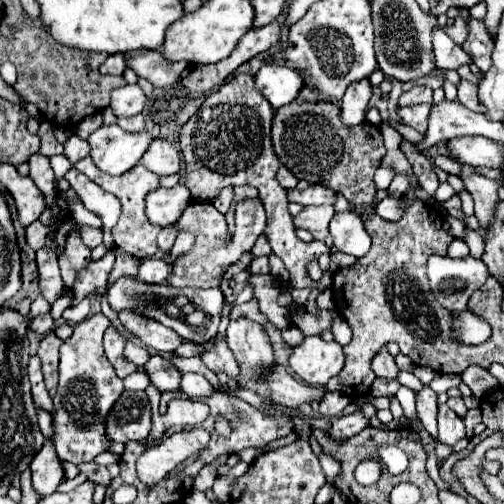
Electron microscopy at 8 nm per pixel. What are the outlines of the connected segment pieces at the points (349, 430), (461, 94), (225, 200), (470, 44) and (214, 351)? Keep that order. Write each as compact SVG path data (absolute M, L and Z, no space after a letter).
M355 410L353 414L335 418L333 420L333 428L329 430L329 434L333 438L337 438L337 440L343 440L343 438L351 438L351 436L359 434L367 426L369 426L369 418L365 418L365 414L361 410Z
M459 80L457 84L457 100L473 112L483 112L483 106L477 100L477 86L469 80Z
M227 186L227 188L223 188L223 190L217 194L213 206L215 206L221 214L227 214L227 210L229 210L229 206L231 206L231 200L233 200L233 186Z
M469 16L467 26L469 26L469 36L463 44L463 50L473 50L473 64L477 64L479 70L485 74L491 68L493 40L489 38L483 20L475 20L473 16Z
M217 334L217 342L211 350L205 350L201 354L201 360L213 370L213 372L225 372L227 376L233 376L237 378L239 374L239 368L237 368L237 362L235 362L235 356L231 354L231 350L227 348L227 342Z

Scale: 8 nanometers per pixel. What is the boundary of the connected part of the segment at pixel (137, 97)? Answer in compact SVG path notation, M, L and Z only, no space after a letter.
M135 84L135 86L121 86L115 88L111 92L111 110L115 114L115 118L131 118L141 114L145 106L145 94L143 90Z

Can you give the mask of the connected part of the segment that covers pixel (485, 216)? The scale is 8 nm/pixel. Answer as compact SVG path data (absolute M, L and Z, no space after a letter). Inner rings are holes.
M463 166L461 180L465 182L467 190L473 194L473 200L475 200L475 216L479 220L481 232L487 232L489 226L491 226L491 222L495 220L495 206L499 202L497 190L499 190L501 182L499 180L493 180L493 178L477 176L473 172L473 168L469 168L469 166Z

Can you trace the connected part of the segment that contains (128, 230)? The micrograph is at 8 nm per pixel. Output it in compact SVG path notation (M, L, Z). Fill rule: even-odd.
M89 156L83 158L83 174L89 176L89 178L91 178L97 186L101 186L105 192L115 194L115 196L121 200L121 204L123 204L121 218L119 218L119 222L117 222L117 224L113 226L113 230L111 230L111 232L113 232L115 246L121 248L121 250L125 250L127 254L139 258L139 260L145 260L145 258L155 256L155 254L159 252L155 240L157 240L157 234L159 234L161 228L159 228L159 226L153 226L153 224L147 220L143 208L145 208L145 194L151 192L151 190L155 190L155 188L159 186L159 176L153 174L153 172L149 172L143 164L133 166L131 170L127 170L127 174L109 176L109 174L103 174L103 172L93 164L93 160L91 160ZM85 162L91 162L91 166L85 164Z

